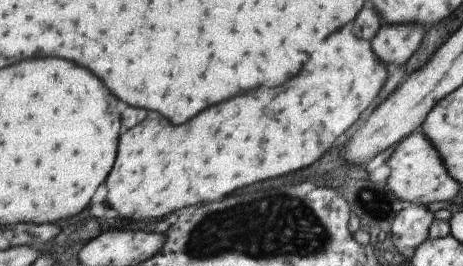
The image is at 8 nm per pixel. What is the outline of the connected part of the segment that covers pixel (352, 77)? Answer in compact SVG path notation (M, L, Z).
M347 25L331 33L307 57L299 73L293 77L291 99L295 97L299 99L299 109L293 111L293 117L285 103L283 109L277 109L279 113L275 117L263 119L263 109L257 105L255 97L239 95L235 99L229 99L227 103L219 103L215 107L201 111L199 115L195 115L195 119L189 119L187 123L177 127L175 125L171 127L171 123L167 123L165 119L153 117L153 119L143 119L133 129L125 131L119 137L115 163L105 181L107 195L103 203L111 207L119 219L131 219L131 221L159 219L181 207L193 207L203 201L217 201L217 197L221 199L223 195L229 195L235 189L309 167L369 107L369 103L379 93L383 79L385 79L385 69L375 61L375 57L369 51L369 45L361 39L355 39L351 35L351 25Z

